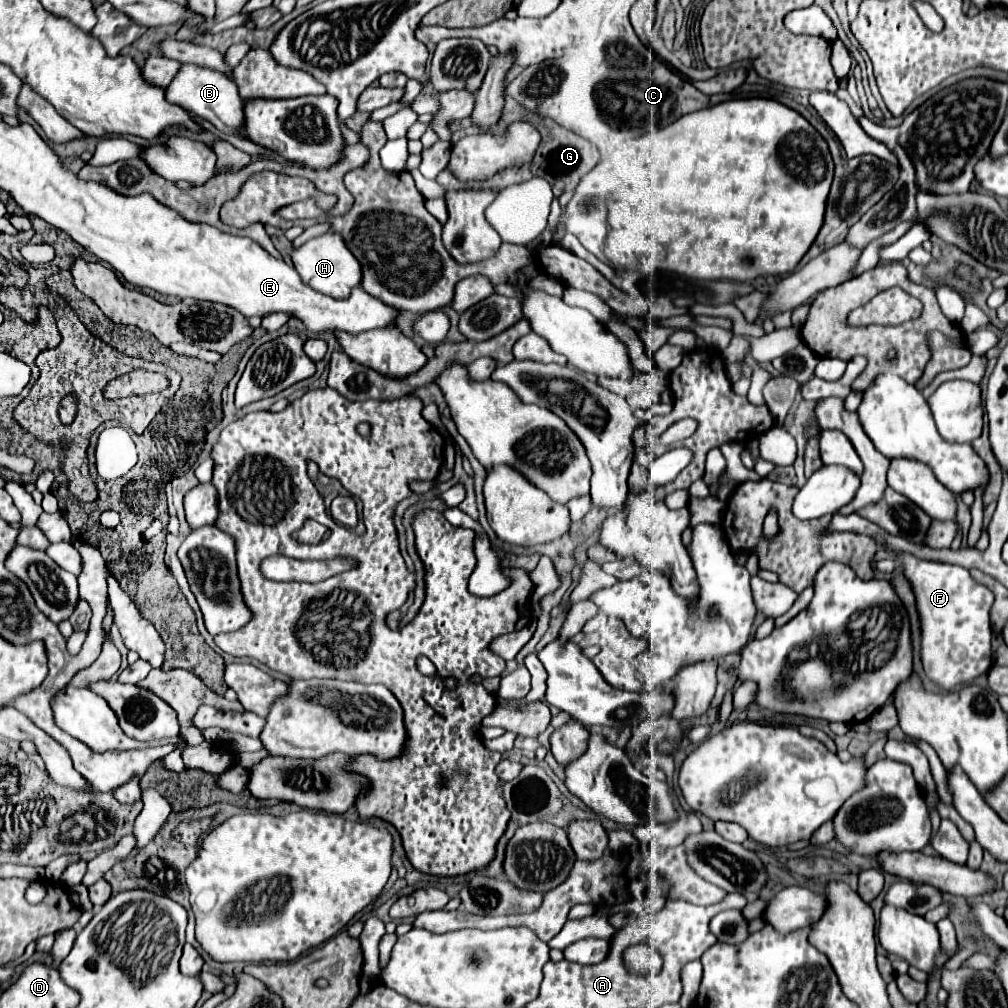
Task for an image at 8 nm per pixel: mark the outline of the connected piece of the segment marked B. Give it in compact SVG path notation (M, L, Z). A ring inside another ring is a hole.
M182 63L178 75L166 87L166 99L170 103L184 107L190 113L196 113L208 119L216 129L220 129L226 135L238 135L238 131L242 129L244 113L242 113L242 99L238 95L238 87L234 81L224 77L220 71Z

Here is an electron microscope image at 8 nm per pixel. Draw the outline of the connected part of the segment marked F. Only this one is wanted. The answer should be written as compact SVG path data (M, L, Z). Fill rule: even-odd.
M898 555L898 559L904 565L904 575L912 583L918 601L918 613L922 621L922 665L926 675L944 691L972 683L980 673L984 673L992 665L992 651L990 651L992 629L988 619L990 607L994 603L992 591L984 585L978 585L972 579L972 575L958 565L922 561L912 555Z

